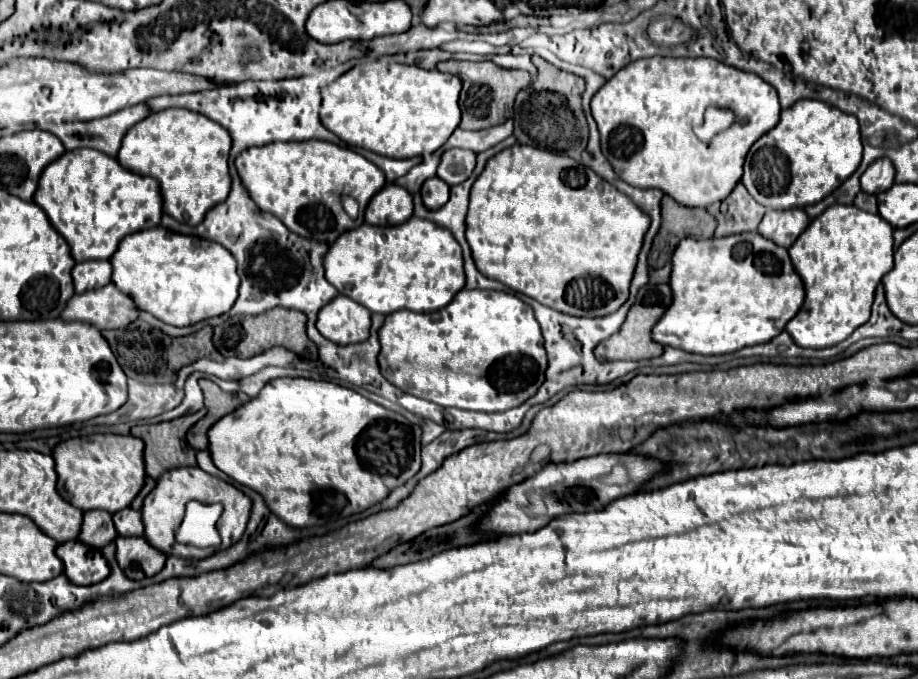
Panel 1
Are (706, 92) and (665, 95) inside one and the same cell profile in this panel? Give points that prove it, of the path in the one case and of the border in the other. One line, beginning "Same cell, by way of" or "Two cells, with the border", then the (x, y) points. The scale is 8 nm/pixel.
Same cell, by way of (686, 97)

